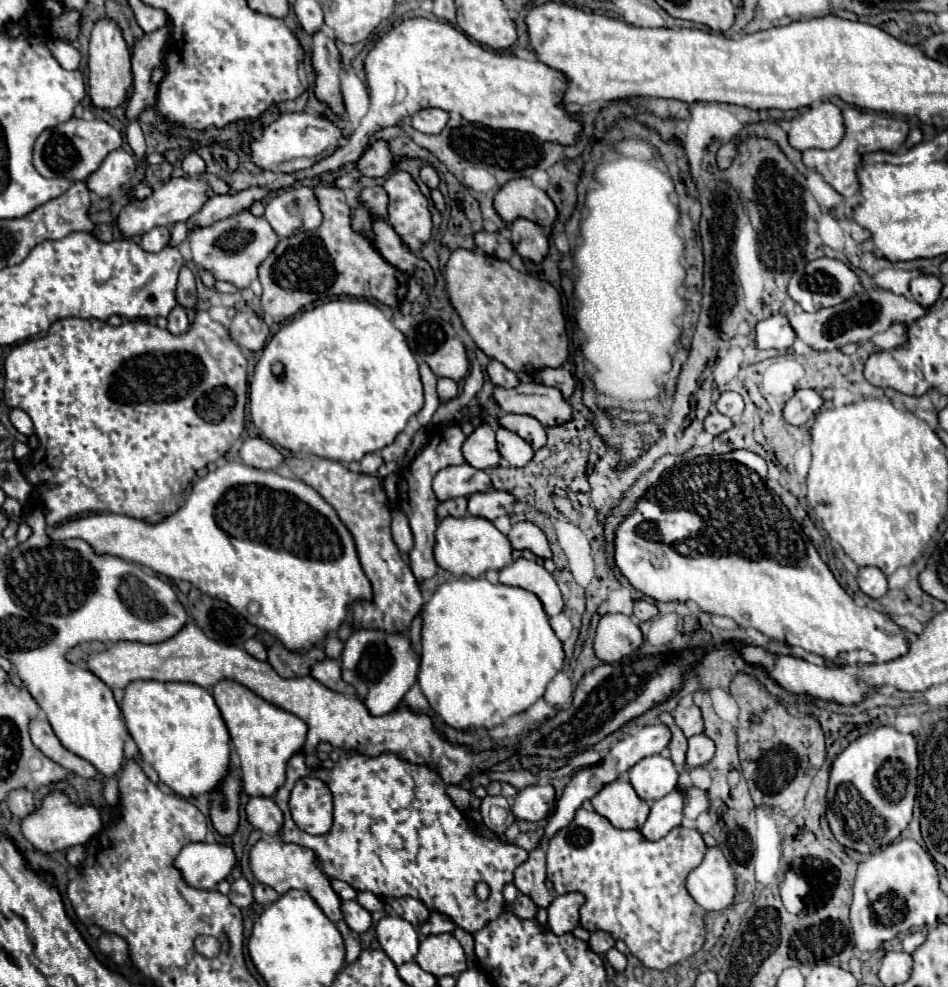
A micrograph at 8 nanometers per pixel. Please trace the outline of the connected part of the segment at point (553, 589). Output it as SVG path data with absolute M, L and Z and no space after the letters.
M525 558L515 560L513 564L499 570L499 582L507 586L519 586L537 594L537 598L543 602L547 616L559 614L565 606L555 578L537 562L529 562Z

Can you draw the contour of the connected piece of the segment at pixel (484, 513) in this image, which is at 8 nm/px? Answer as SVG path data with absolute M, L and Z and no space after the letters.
M487 490L487 492L477 492L469 496L469 514L495 520L499 516L513 516L515 514L515 496L505 492L505 490Z

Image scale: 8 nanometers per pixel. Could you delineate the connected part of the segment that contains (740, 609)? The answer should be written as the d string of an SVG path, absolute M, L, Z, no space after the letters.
M733 450L733 452L721 454L721 456L699 456L691 462L681 462L681 464L675 464L673 468L665 470L661 474L661 480L651 490L647 490L647 494L639 500L633 514L629 518L625 518L621 522L621 526L617 528L617 538L615 538L615 564L617 564L617 568L629 578L629 582L639 592L643 592L655 600L661 600L661 602L693 600L709 614L733 618L741 628L755 628L771 640L781 641L789 644L789 646L799 646L811 654L819 654L819 656L829 658L837 664L861 664L861 666L863 664L879 664L879 662L889 662L891 658L901 658L903 654L907 654L907 646L909 646L907 630L903 626L895 624L887 614L871 610L867 606L861 608L853 602L851 596L847 596L847 592L839 586L839 582L835 580L835 576L827 568L827 564L819 558L811 540L803 534L801 526L791 518L791 514L783 506L781 498L765 486L763 478L759 476L759 472L765 472L765 466L767 466L765 460L757 454L753 454L749 450Z

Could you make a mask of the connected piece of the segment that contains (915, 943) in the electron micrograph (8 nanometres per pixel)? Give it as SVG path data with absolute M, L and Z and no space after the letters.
M913 932L913 934L909 934L909 936L903 938L903 950L907 954L913 954L923 942L925 942L925 934L923 932Z

